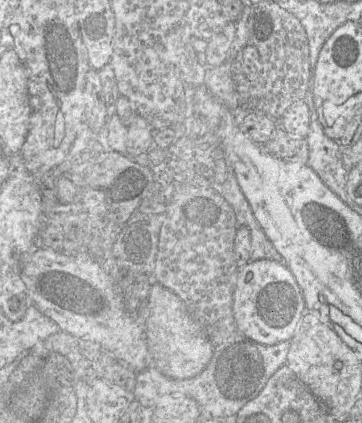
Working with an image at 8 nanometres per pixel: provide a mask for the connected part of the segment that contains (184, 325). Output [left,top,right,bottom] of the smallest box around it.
[145,279,214,379]

